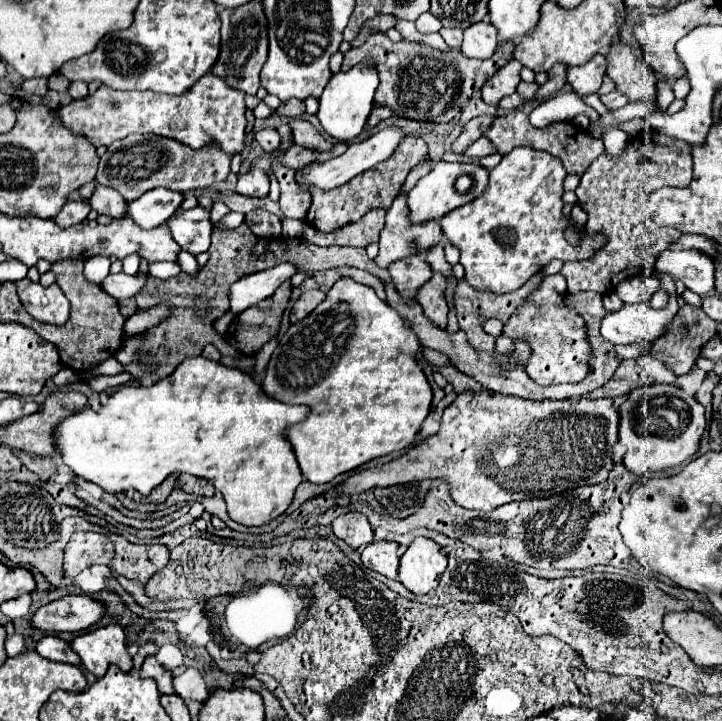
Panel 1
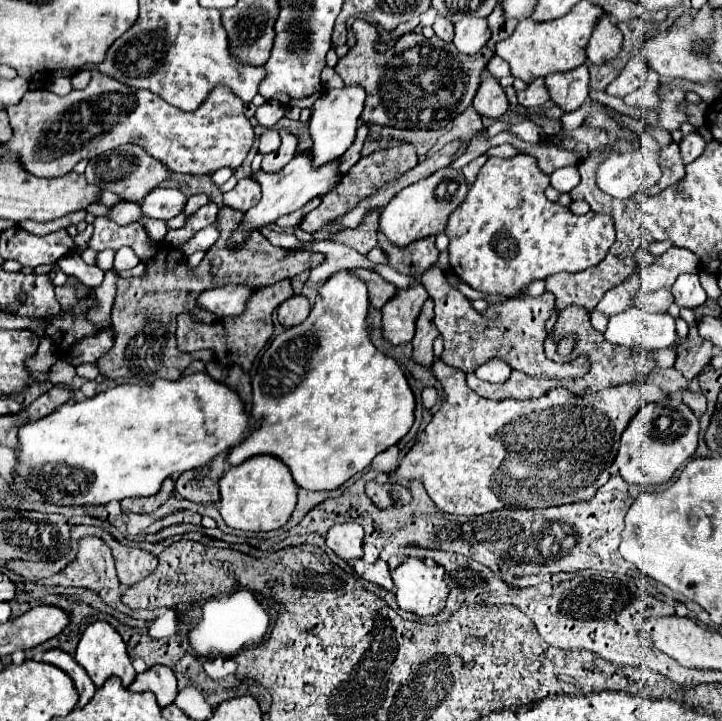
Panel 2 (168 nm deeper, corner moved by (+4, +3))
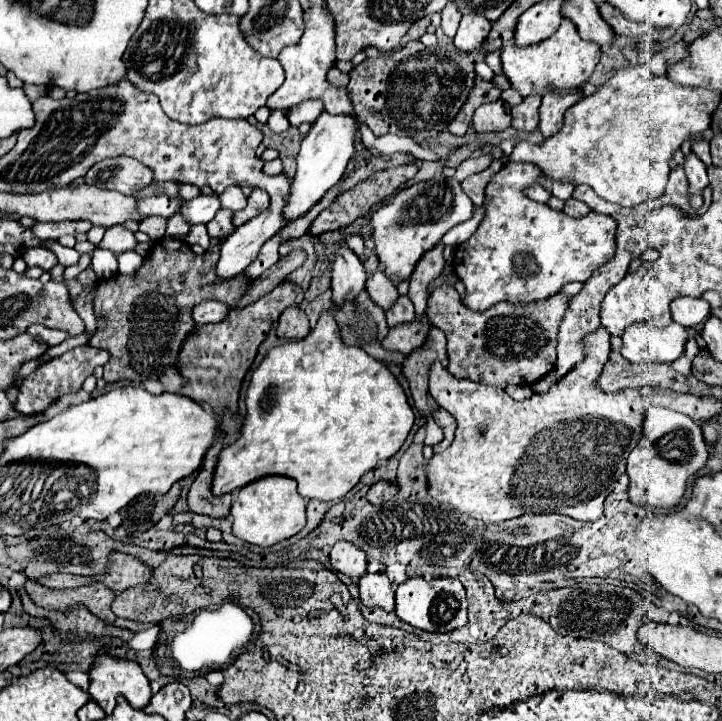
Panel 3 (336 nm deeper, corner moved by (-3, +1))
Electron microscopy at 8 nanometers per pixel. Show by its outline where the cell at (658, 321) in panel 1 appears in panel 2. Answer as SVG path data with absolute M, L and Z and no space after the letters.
M629 308L627 312L609 318L603 336L611 344L627 348L639 346L647 352L657 348L669 348L677 340L675 318L669 312L649 314L641 308Z

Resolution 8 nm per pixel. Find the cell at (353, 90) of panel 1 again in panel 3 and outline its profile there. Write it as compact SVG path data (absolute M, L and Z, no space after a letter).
M324 112L320 120L312 124L298 152L298 166L290 184L288 204L284 208L286 222L302 218L334 184L340 182L348 166L348 160L354 154L354 136L356 136L356 124L348 116L328 116L328 112Z

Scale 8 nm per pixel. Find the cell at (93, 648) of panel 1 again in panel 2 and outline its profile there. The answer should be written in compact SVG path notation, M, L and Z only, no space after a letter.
M93 622L85 628L75 658L97 686L103 686L103 682L113 674L119 676L125 686L129 686L137 676L123 638L109 622Z

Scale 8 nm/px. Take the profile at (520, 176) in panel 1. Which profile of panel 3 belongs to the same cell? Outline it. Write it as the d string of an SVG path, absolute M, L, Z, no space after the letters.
M508 162L490 180L484 220L478 230L454 250L452 268L466 286L466 308L482 312L502 300L516 304L544 300L558 294L564 284L586 282L596 268L612 258L616 248L616 222L598 212L570 218L560 210L526 198L522 190L540 178L536 166Z

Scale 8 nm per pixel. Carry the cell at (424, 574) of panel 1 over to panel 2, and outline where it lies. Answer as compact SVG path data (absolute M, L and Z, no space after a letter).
M409 556L391 572L397 604L419 616L437 614L445 606L445 598L449 594L443 574L443 566L427 566L421 558Z

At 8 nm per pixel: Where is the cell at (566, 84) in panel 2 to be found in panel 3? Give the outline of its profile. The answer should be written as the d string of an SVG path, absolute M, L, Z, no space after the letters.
M580 90L570 92L568 96L560 96L560 92L544 94L540 106L540 124L538 124L544 138L550 138L560 130L560 124L564 124L564 112L580 98L582 98Z

